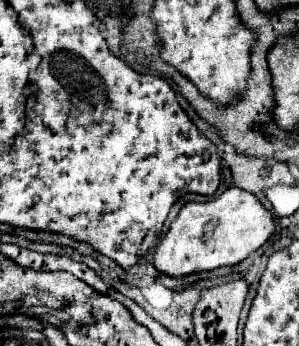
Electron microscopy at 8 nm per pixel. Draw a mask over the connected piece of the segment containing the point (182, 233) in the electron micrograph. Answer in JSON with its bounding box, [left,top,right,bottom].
[154,187,276,277]

